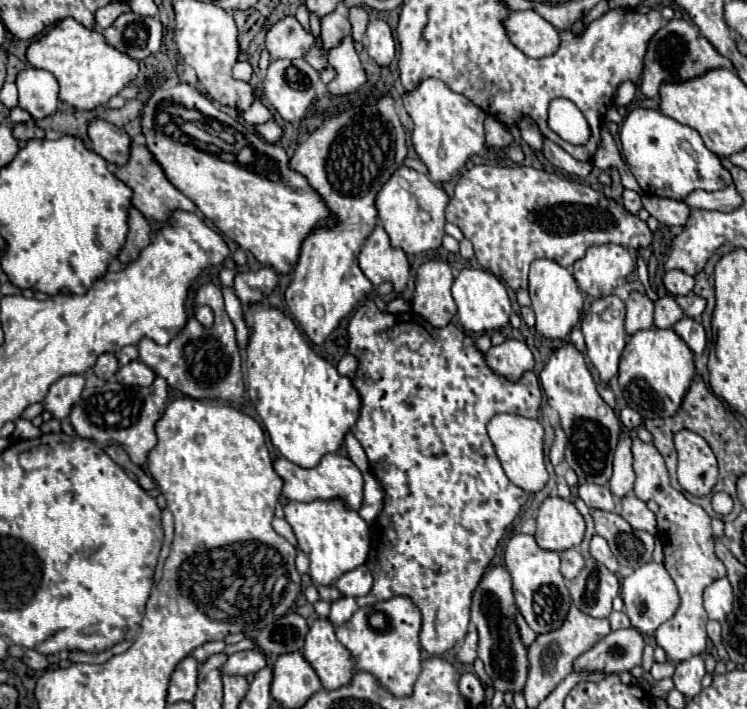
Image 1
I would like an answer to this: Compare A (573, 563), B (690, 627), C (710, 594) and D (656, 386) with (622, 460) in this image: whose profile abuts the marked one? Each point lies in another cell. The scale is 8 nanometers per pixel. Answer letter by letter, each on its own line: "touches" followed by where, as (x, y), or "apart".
A: apart
B: touches (632, 467)
C: apart
D: apart

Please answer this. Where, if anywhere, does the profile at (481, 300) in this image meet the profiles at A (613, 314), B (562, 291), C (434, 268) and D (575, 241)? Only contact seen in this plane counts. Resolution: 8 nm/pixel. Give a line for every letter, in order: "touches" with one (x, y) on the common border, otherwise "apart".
A: apart
B: apart
C: touches (453, 298)
D: touches (495, 276)

